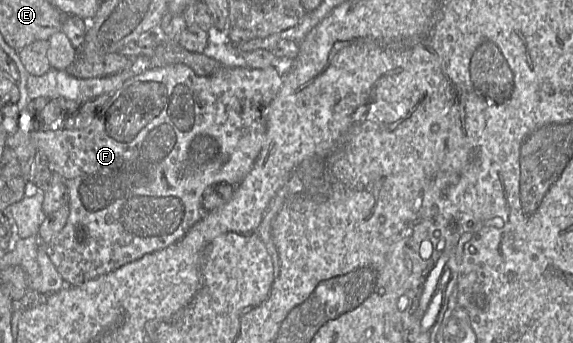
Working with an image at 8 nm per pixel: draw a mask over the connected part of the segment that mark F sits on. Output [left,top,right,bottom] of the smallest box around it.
[28,64,283,295]

